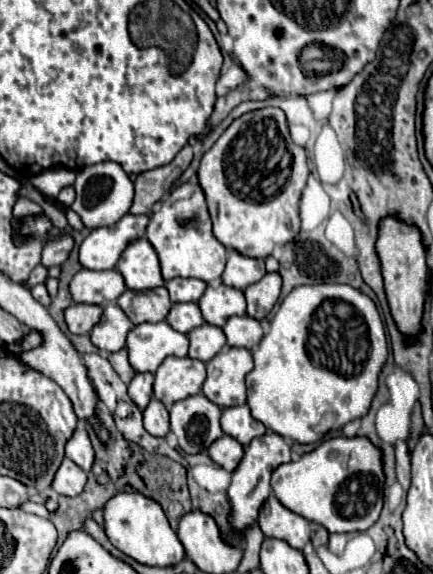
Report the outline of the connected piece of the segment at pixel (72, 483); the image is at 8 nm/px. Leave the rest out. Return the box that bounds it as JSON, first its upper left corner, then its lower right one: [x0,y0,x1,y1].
[53,459,87,497]

